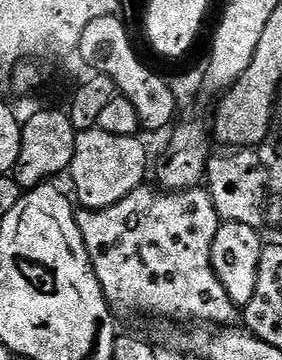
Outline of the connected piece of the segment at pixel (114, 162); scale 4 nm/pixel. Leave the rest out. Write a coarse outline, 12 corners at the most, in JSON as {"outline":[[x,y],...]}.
{"outline":[[77,134],[74,199],[100,210],[149,174],[143,138]]}

